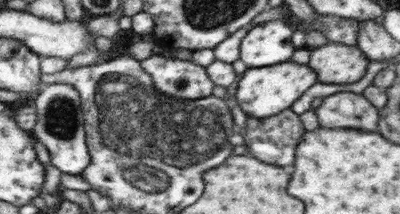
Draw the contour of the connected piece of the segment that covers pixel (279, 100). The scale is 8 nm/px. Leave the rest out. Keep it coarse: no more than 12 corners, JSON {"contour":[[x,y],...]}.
{"contour":[[296,63],[246,68],[234,104],[264,119],[288,109],[316,75]]}

